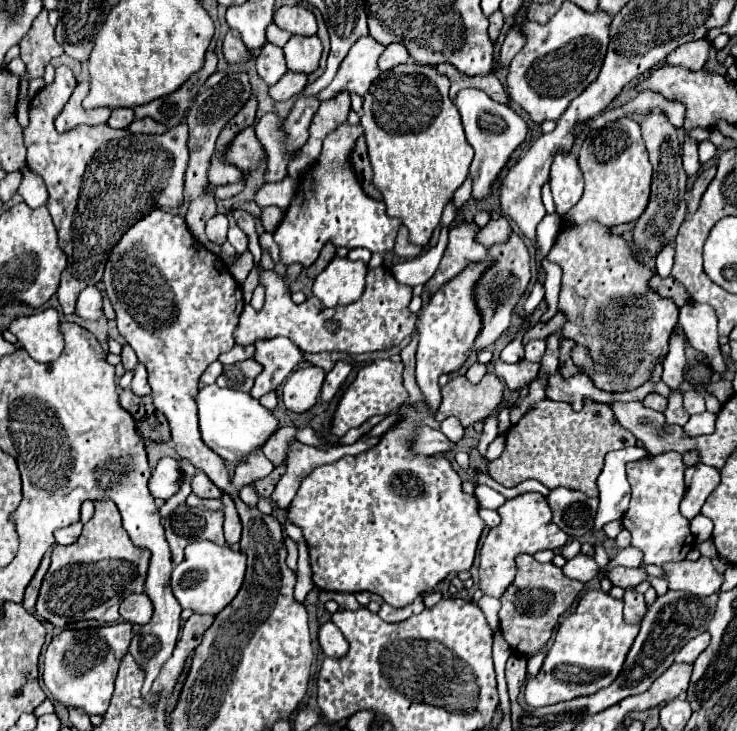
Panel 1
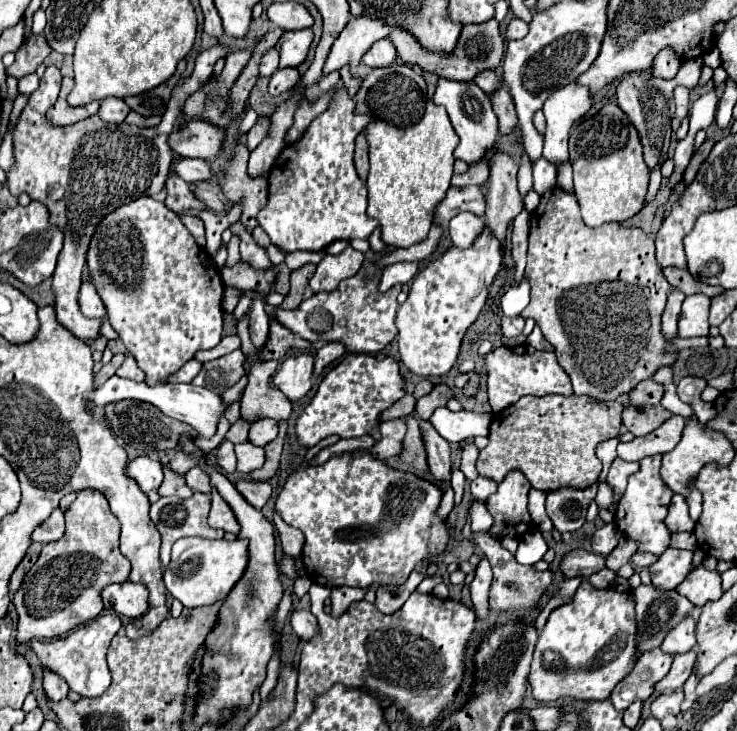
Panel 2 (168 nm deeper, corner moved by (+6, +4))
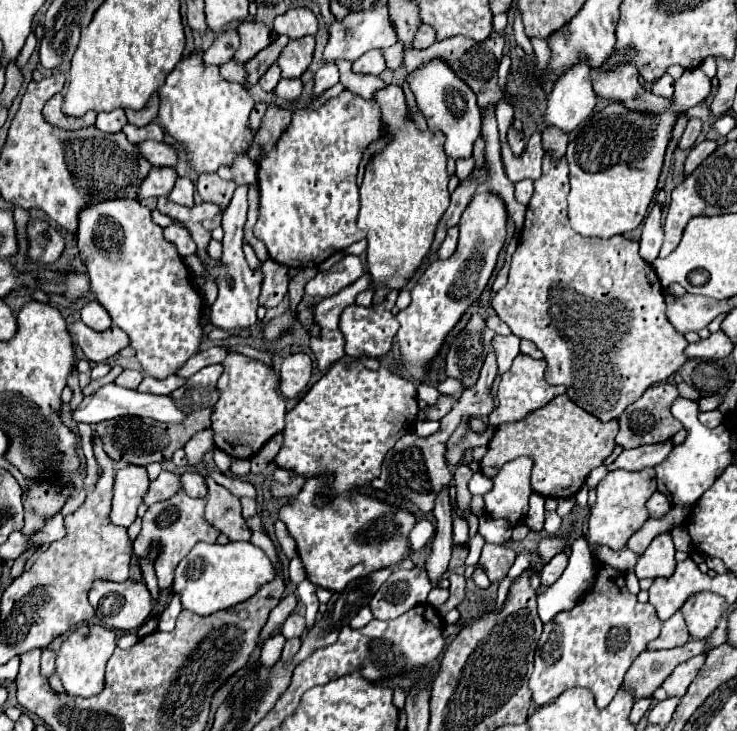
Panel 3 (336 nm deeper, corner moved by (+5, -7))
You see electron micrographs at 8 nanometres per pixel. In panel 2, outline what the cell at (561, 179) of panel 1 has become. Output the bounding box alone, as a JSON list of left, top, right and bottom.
[544,84,592,166]

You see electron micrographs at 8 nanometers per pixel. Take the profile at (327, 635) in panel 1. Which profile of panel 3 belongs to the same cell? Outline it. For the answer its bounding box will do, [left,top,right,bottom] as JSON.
[281,613,305,639]

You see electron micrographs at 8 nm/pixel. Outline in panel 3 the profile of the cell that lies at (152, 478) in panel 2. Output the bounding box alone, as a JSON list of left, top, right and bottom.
[109,465,149,527]

